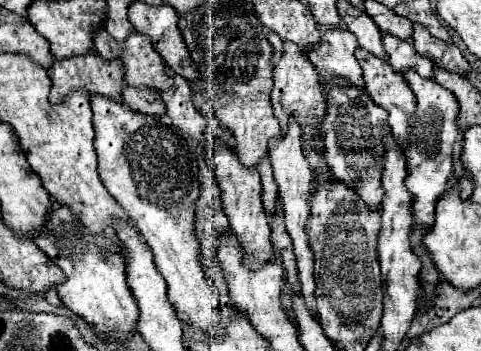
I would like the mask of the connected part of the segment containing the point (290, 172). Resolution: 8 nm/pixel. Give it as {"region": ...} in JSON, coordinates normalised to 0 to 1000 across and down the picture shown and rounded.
{"region":[[[599,350],[599,379],[590,396],[565,396],[561,402],[561,464],[565,464],[565,487],[570,487],[570,516],[578,521],[578,584],[590,601],[590,635],[595,635],[595,658],[607,681],[607,704],[611,704],[611,726],[615,726],[615,761],[620,761],[620,795],[628,806],[628,829],[624,840],[636,858],[640,886],[657,903],[657,846],[653,846],[653,738],[649,738],[649,709],[640,692],[640,670],[632,658],[636,647],[636,624],[644,613],[644,590],[640,590],[640,567],[649,556],[649,487],[640,459],[632,453],[628,436],[628,402],[624,402],[624,362],[615,350]]]}

